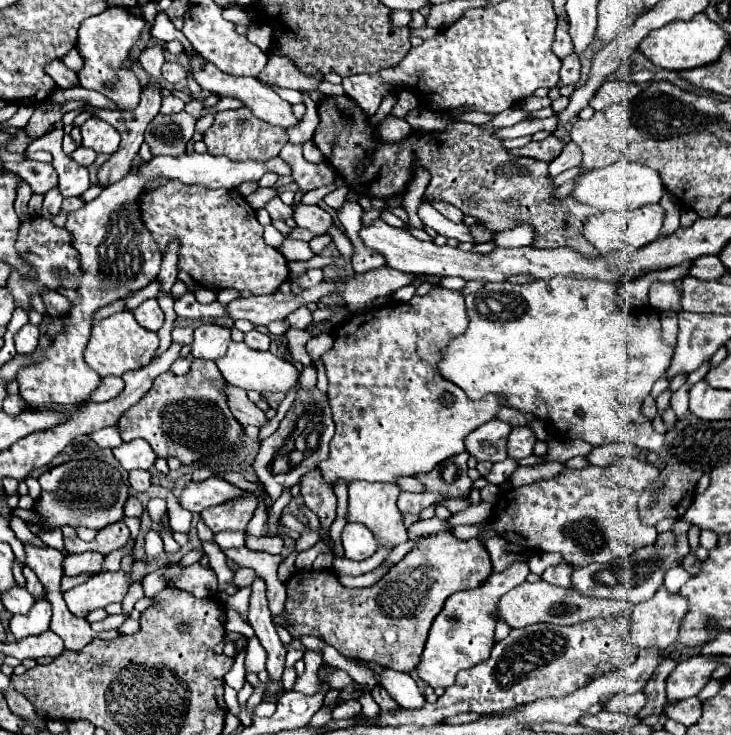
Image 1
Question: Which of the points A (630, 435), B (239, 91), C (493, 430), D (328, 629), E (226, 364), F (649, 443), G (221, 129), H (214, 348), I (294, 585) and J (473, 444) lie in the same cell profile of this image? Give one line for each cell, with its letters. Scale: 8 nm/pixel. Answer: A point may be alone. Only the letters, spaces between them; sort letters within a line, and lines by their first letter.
A F
B
C J
D I
E
G
H

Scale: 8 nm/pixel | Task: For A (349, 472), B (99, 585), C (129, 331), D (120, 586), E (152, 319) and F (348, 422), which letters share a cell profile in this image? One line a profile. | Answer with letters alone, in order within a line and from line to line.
A F
B D
C
E

